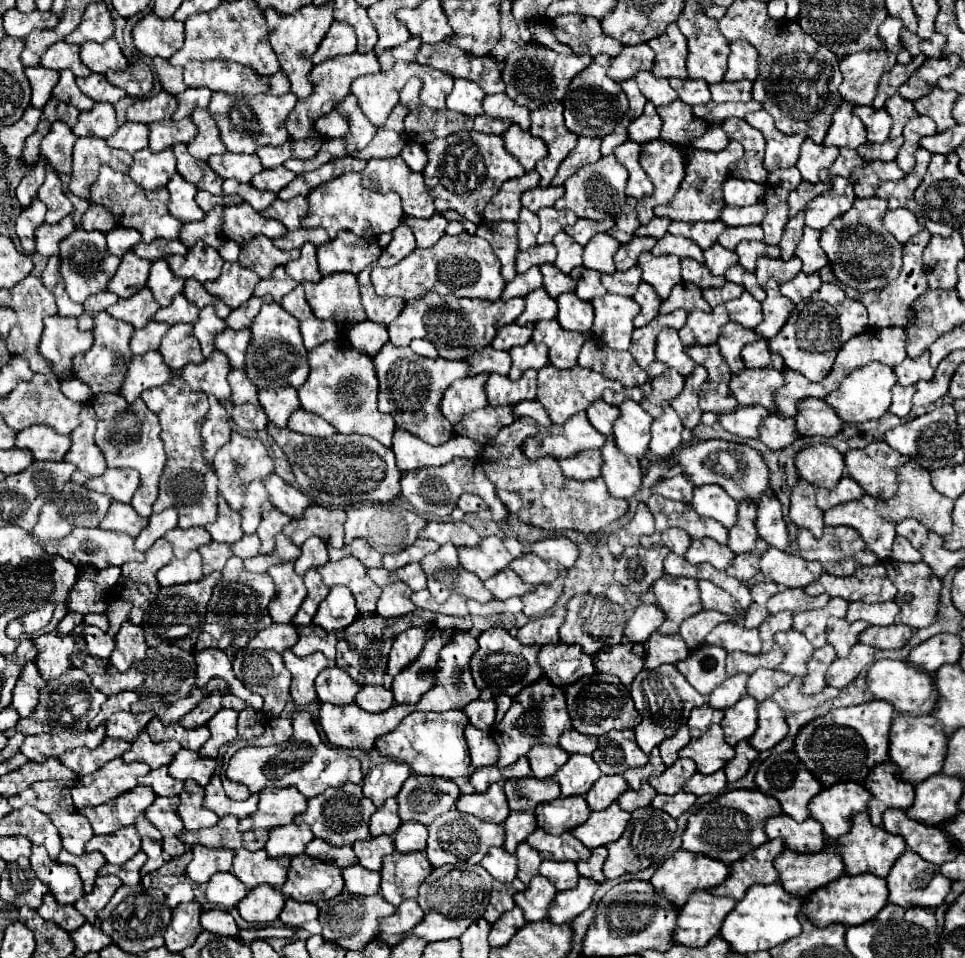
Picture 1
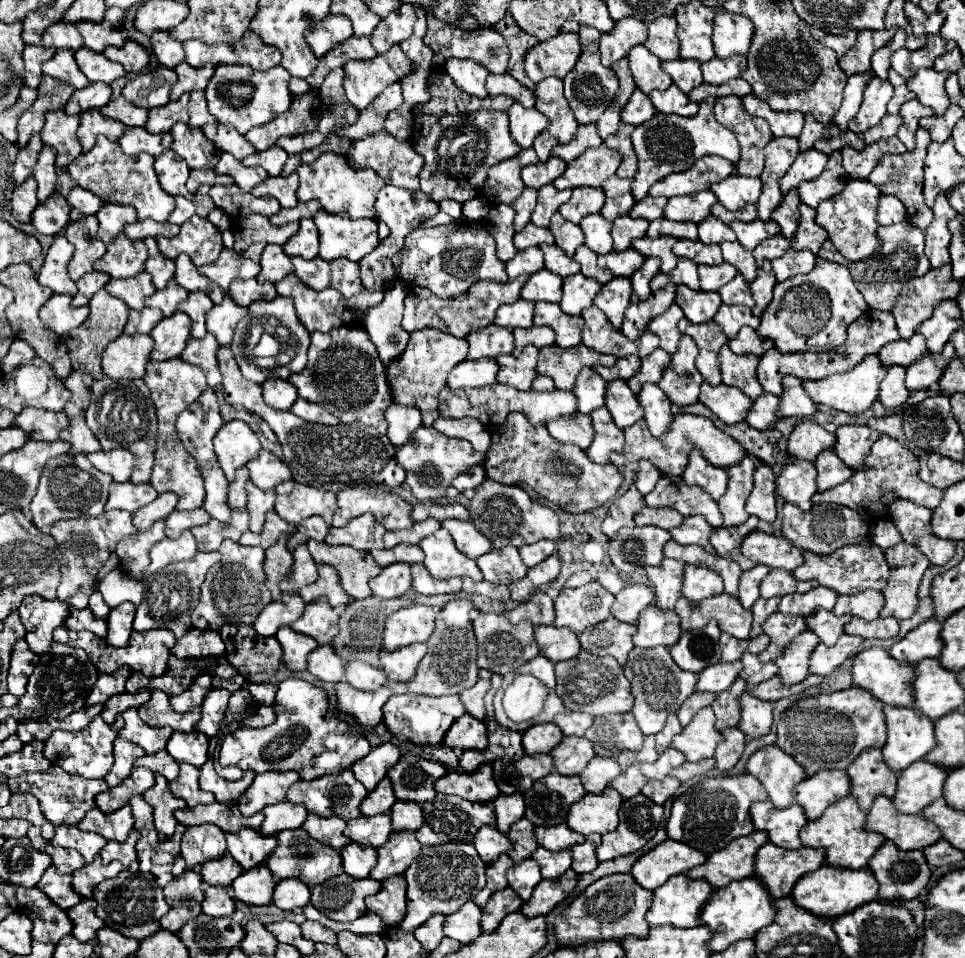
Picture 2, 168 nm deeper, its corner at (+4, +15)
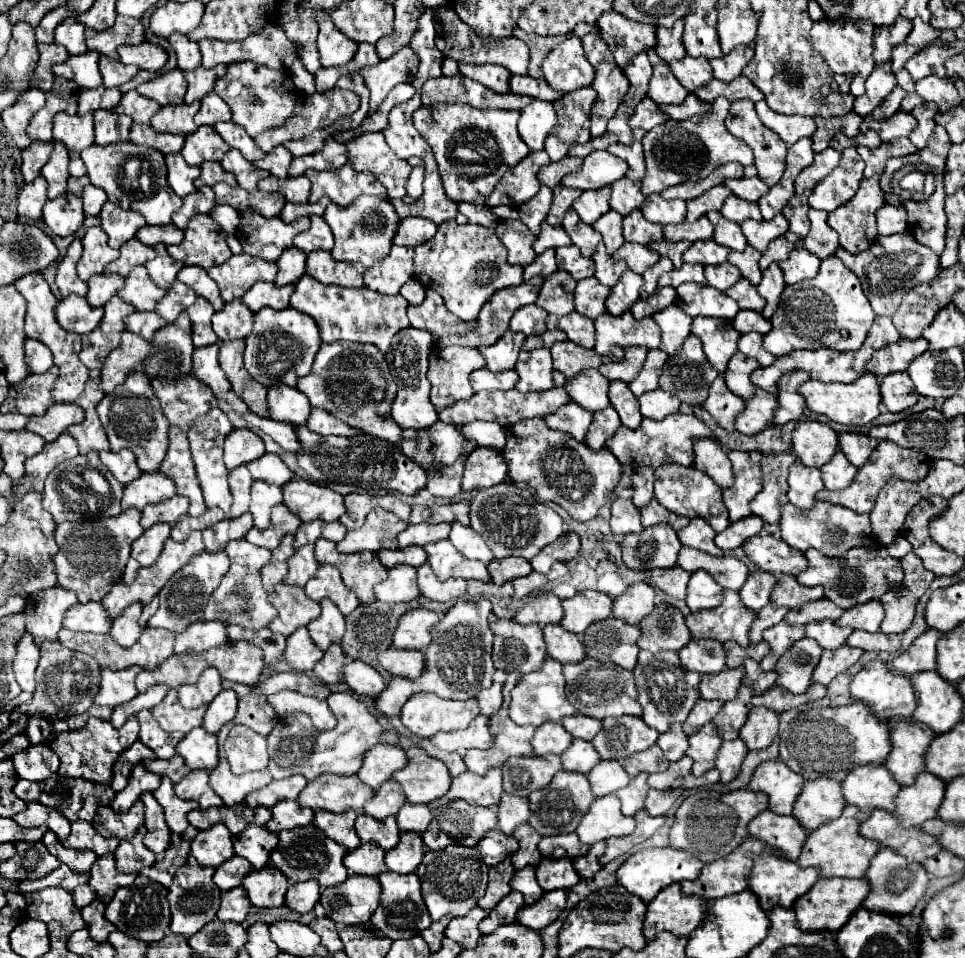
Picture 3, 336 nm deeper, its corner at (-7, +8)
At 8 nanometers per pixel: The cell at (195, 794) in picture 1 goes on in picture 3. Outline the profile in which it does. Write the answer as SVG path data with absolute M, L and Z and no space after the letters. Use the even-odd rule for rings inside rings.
M191 771L183 781L179 781L175 785L175 793L179 799L197 801L201 809L223 805L223 801L209 787L209 773L207 771Z

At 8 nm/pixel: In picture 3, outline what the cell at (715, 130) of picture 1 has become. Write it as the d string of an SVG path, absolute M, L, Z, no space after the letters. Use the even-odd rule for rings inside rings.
M725 97L715 99L713 111L703 117L691 117L685 121L665 121L663 125L653 127L647 131L643 137L643 151L645 151L645 163L647 163L647 175L641 181L641 193L655 195L661 193L667 187L679 185L683 181L699 181L707 177L715 167L725 165L725 163L741 163L741 165L751 165L753 163L753 151L751 147L733 137L725 129L725 117L729 111L731 101Z

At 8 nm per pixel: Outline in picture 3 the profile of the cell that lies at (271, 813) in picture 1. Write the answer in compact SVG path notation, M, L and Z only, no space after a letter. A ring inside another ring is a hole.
M291 775L287 779L281 781L271 781L267 787L253 791L251 795L247 795L247 805L249 807L267 807L271 809L273 805L277 805L279 801L285 799L297 799L297 795L303 791L303 787L307 785L307 779L303 779L303 775Z

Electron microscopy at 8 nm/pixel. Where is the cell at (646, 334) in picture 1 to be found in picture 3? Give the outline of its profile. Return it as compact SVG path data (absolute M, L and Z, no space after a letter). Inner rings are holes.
M663 287L663 289L657 289L655 295L647 299L639 299L639 303L631 307L631 313L637 321L641 321L645 317L653 317L655 313L667 309L671 303L675 303L675 299L677 299L677 291L673 287Z

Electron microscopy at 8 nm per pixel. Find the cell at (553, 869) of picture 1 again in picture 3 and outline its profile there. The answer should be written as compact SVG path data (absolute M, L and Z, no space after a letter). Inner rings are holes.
M543 859L537 865L537 879L543 891L553 889L569 889L579 883L579 875L573 869L571 859Z

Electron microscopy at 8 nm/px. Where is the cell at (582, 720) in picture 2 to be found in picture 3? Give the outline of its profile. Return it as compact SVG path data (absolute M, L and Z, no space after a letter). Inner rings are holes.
M573 715L573 717L563 719L563 727L573 737L591 741L601 731L601 721L593 719L593 717L585 717L585 715Z

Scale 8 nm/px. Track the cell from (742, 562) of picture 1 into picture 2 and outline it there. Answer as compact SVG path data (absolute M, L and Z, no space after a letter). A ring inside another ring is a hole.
M750 516L744 524L736 526L736 528L718 528L718 530L712 534L712 546L716 548L716 552L718 552L720 556L726 556L726 554L730 554L734 548L738 548L740 542L742 542L742 538L744 538L748 532L756 530L756 526L758 526L758 518L756 518L756 516Z

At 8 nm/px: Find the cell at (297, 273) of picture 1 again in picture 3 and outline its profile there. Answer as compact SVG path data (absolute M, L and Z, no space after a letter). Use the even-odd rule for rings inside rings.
M311 217L311 229L305 233L299 233L293 239L293 245L297 249L301 249L303 253L311 253L311 251L319 251L319 249L331 251L333 233L323 217Z

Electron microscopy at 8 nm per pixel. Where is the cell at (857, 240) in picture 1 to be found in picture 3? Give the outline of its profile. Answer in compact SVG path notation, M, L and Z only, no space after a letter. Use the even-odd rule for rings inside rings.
M879 177L861 181L857 195L829 213L829 225L839 233L841 247L849 253L861 253L877 239L875 213L885 205Z

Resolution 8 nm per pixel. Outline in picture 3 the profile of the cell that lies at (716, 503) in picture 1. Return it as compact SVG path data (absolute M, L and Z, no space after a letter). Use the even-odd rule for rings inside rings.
M701 439L695 441L695 463L693 467L709 475L715 483L719 483L721 489L729 489L731 483L735 483L735 475L731 471L731 461L727 459L727 453L717 441Z

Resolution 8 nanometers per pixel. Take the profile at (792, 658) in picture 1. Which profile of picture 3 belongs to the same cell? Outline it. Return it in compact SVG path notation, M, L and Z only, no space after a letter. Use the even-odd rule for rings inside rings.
M785 621L769 627L767 631L763 631L763 639L769 643L771 651L767 657L761 659L761 669L763 671L771 671L775 669L775 663L779 661L779 657L799 639L805 637L805 627L803 625L789 625Z

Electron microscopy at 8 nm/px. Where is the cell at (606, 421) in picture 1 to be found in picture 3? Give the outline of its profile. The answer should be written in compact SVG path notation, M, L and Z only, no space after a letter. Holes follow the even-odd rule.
M587 369L583 371L583 375L567 379L565 389L571 395L571 399L587 411L595 413L603 407L609 407L609 381L597 369Z

